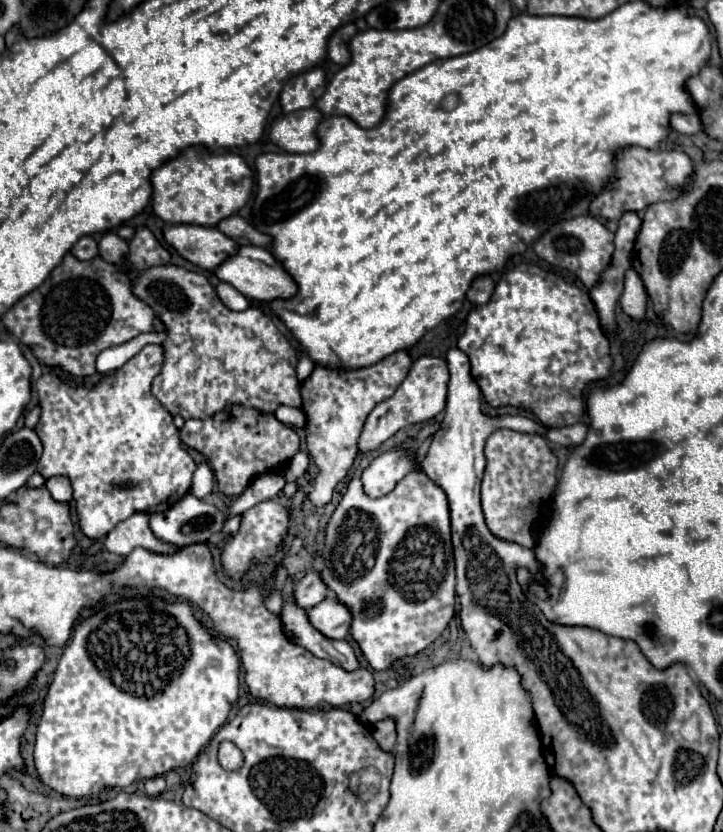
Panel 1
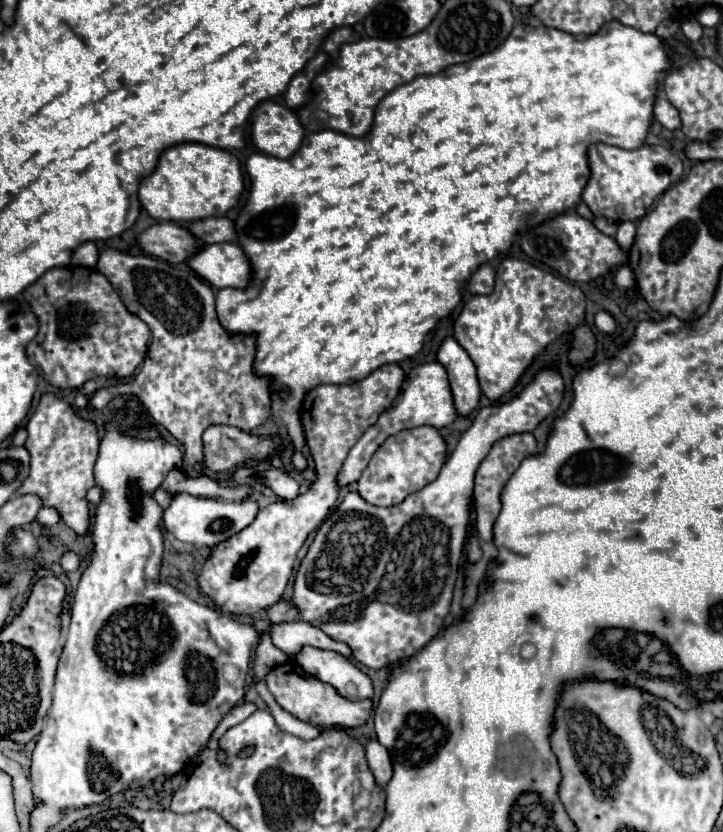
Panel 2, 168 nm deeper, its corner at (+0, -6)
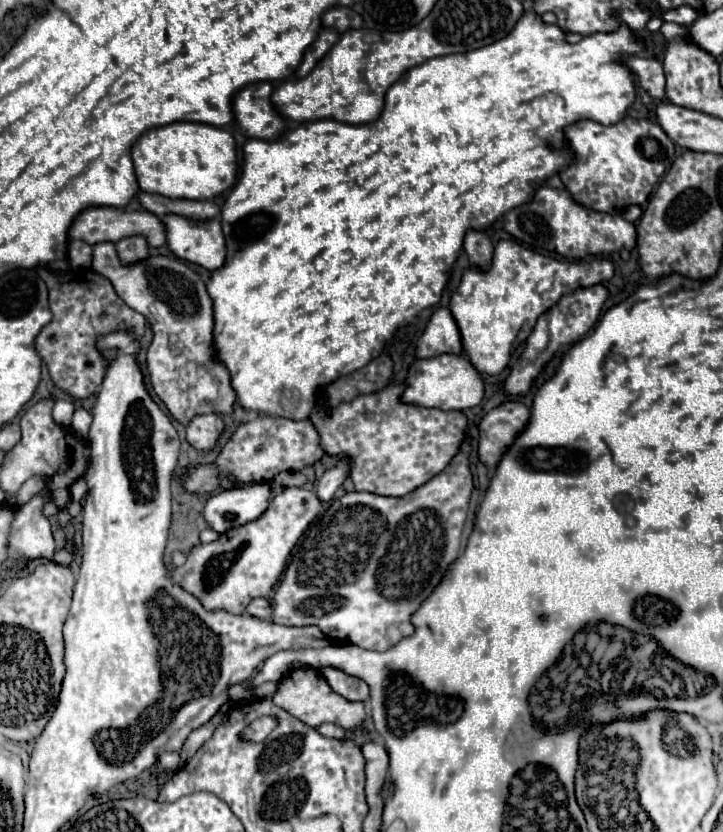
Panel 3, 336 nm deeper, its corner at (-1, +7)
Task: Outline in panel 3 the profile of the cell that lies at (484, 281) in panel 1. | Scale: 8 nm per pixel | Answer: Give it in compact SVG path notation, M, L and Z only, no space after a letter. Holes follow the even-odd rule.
M470 229L464 237L464 249L466 249L466 253L470 257L470 263L474 267L486 269L490 265L490 255L492 255L494 247L492 247L490 237L484 231Z

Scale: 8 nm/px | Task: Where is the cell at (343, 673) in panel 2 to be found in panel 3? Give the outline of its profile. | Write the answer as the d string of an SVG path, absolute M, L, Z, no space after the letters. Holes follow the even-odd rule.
M326 669L326 671L322 671L322 675L328 681L328 685L332 687L332 691L342 695L344 699L348 699L352 703L354 701L360 701L360 703L368 701L368 687L360 679L350 677L342 671L334 671L334 669Z

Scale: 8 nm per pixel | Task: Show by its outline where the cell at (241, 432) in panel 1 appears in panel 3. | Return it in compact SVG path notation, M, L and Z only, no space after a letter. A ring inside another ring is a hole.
M198 415L186 425L186 441L202 451L210 451L220 433L224 431L224 423L218 415Z

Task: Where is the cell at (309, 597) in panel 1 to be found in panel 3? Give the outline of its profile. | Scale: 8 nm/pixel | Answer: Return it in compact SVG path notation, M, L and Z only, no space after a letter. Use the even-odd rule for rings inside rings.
M252 599L246 607L246 615L268 621L270 619L270 601L268 599Z

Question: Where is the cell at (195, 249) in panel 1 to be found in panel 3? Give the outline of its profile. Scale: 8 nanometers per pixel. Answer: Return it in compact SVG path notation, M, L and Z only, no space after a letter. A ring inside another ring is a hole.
M88 207L74 219L74 225L70 225L70 229L68 229L70 239L80 239L90 245L96 245L102 241L116 243L118 239L124 239L126 235L146 235L146 239L150 239L152 247L162 247L166 243L164 241L164 223L156 215L150 215L148 211L130 213L130 211L116 209L116 207Z

